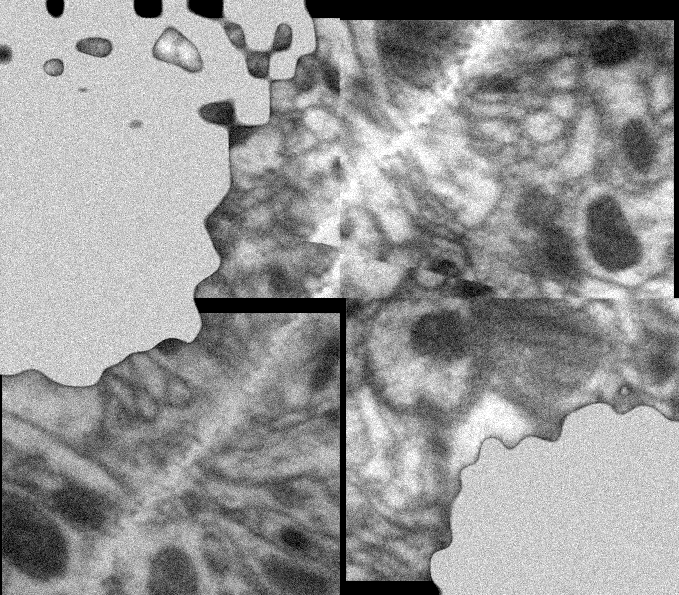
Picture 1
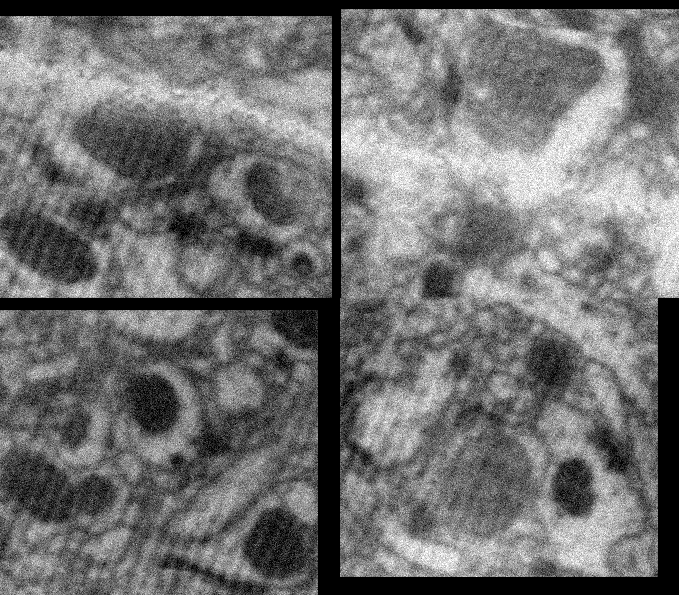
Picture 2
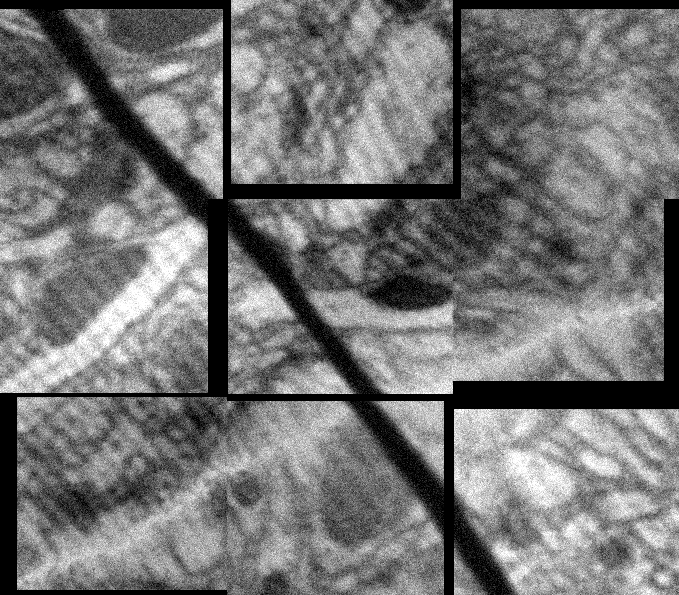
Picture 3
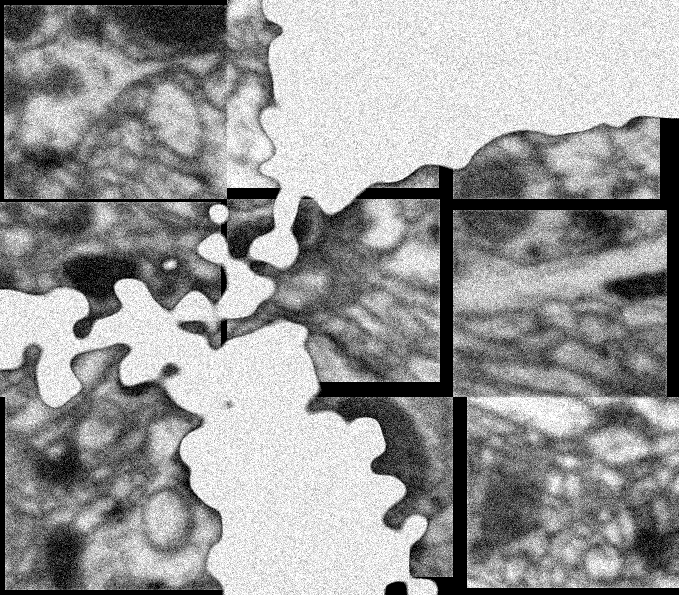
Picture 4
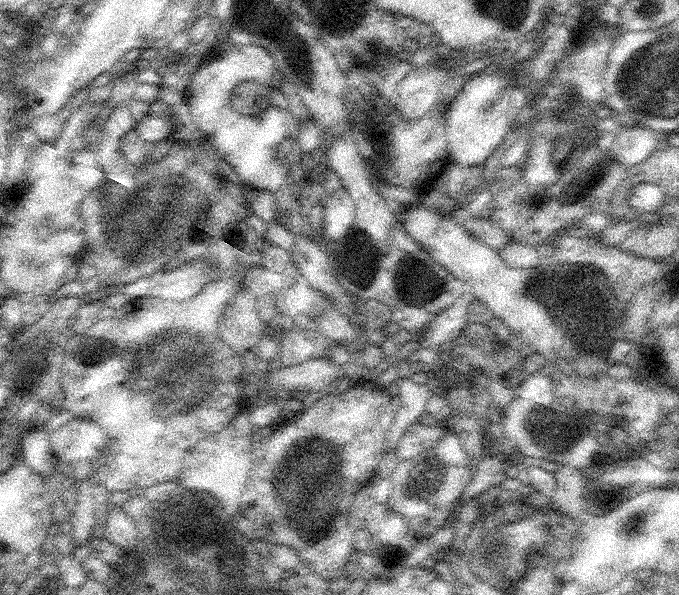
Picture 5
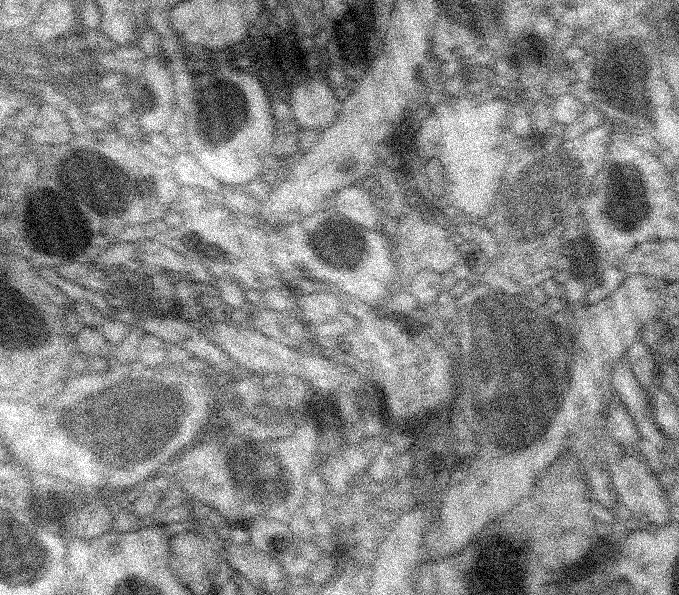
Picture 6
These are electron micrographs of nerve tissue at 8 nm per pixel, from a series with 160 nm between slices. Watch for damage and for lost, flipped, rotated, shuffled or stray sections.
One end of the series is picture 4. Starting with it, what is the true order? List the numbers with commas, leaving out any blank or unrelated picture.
4, 3, 5, 2, 6, 1

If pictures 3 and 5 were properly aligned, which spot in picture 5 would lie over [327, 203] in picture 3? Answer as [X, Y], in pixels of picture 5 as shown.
[317, 184]

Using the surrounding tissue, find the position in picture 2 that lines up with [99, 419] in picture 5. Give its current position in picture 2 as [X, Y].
[576, 142]

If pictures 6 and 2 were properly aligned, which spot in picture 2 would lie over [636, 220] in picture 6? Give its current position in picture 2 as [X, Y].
[597, 515]

